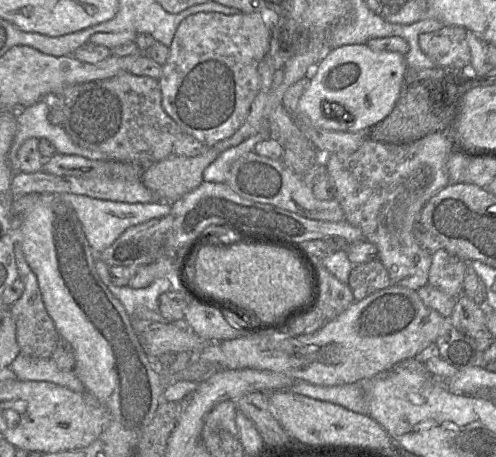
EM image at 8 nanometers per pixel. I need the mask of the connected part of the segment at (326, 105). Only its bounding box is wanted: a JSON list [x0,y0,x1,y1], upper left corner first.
[296,44,408,132]

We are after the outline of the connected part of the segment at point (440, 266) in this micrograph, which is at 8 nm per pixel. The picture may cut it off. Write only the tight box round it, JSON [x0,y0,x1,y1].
[427,249,467,298]

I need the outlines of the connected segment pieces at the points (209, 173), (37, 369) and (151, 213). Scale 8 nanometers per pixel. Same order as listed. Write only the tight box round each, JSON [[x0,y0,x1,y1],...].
[[203,133,268,183],[9,353,85,392],[57,194,172,254]]

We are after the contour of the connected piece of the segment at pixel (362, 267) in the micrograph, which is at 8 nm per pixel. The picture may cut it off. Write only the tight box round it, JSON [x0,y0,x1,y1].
[347,260,392,302]

